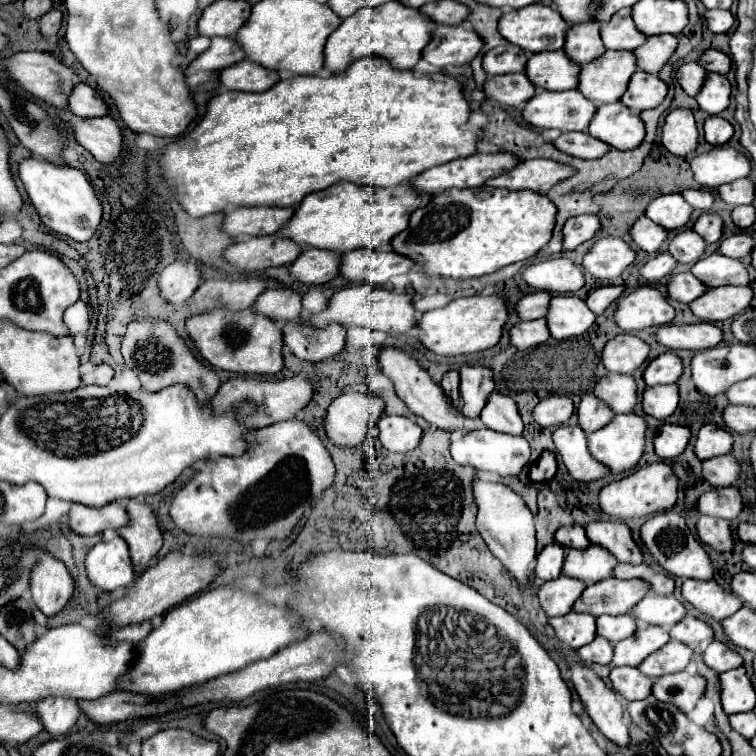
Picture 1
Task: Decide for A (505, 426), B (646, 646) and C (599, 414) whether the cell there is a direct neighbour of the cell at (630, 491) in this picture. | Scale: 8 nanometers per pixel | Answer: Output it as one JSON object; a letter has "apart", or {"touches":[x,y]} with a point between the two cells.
{"A":"apart","B":"apart","C":"apart"}

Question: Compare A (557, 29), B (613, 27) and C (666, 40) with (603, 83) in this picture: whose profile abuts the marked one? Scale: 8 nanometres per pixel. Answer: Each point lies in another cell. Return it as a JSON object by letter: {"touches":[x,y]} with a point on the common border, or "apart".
{"A":"apart","B":{"touches":[618,50]},"C":{"touches":[635,59]}}

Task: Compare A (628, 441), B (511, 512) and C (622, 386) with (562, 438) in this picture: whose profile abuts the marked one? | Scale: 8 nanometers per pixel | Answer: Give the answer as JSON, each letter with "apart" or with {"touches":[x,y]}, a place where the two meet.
{"A":{"touches":[595,459]},"B":"apart","C":"apart"}

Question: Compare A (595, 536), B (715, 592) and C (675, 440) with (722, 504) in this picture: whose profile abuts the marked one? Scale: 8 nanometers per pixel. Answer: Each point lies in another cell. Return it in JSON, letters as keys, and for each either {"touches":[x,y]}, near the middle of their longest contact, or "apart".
{"A":"apart","B":"apart","C":"apart"}

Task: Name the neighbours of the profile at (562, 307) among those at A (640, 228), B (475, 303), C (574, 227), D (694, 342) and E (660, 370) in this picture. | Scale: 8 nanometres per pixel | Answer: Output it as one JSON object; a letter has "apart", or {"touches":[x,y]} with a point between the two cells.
{"A":"apart","B":"apart","C":"apart","D":"apart","E":"apart"}

